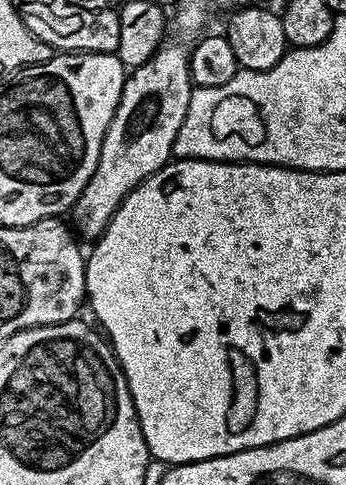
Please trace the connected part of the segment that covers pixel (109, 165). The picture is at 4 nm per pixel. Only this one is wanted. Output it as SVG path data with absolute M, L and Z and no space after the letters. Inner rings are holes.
M167 42L159 47L140 68L134 69L126 77L124 88L121 90L120 104L117 106L113 120L104 134L104 141L101 142L97 166L93 170L85 190L77 198L73 209L73 217L75 216L74 231L84 241L86 241L85 239L88 242L98 240L100 234L109 226L113 214L119 209L123 199L140 182L148 180L154 172L161 170L172 159L177 130L181 130L181 126L185 122L185 110L191 108L193 85L189 70L190 57L191 49L186 43L183 45Z

